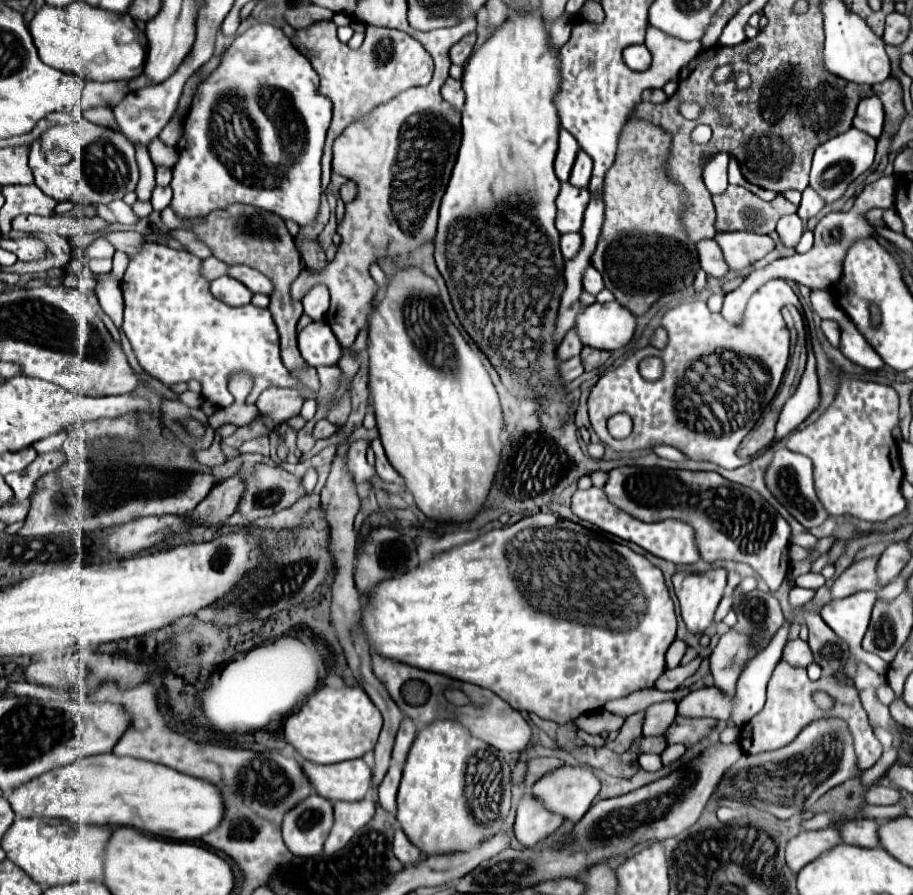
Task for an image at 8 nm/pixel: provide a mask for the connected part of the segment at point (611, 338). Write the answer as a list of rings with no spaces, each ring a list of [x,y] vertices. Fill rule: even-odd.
[[[595,302],[579,312],[573,328],[583,346],[611,352],[631,340],[635,332],[635,316],[619,302]]]

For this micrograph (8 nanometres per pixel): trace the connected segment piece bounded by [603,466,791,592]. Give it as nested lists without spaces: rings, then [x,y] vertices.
[[[623,466],[609,472],[605,494],[611,504],[631,514],[641,522],[659,522],[677,518],[691,524],[697,532],[701,558],[709,564],[717,560],[733,560],[749,564],[759,578],[775,592],[787,576],[787,546],[791,528],[783,516],[765,502],[755,490],[733,484],[717,472],[689,472],[689,470],[661,470]]]

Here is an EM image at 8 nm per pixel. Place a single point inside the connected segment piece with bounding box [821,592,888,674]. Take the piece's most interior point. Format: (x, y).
(849, 617)

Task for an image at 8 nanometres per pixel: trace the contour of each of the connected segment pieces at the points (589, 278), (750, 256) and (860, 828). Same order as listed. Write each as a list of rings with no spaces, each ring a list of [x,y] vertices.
[[[589,266],[583,274],[583,288],[591,294],[597,294],[603,290],[603,278],[599,276],[599,272],[593,266]]]
[[[717,232],[715,242],[721,246],[725,262],[731,270],[751,266],[775,247],[769,236],[755,232]]]
[[[857,818],[845,822],[841,826],[843,832],[843,842],[853,844],[853,846],[867,846],[867,848],[877,848],[879,842],[879,824],[877,820],[871,818]]]

